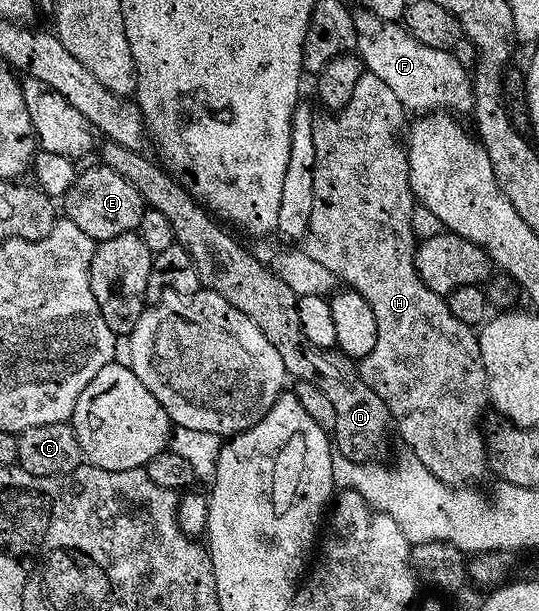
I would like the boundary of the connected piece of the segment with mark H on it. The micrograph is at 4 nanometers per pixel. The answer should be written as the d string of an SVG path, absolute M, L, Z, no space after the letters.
M365 71L364 77L354 86L354 94L344 109L335 114L325 115L325 120L323 117L319 121L318 127L314 130L314 211L310 213L310 226L303 238L302 247L306 254L310 254L310 258L316 259L322 266L326 266L326 270L333 272L337 281L353 288L358 294L362 294L362 298L366 298L366 302L370 302L370 310L374 310L374 322L378 322L378 342L374 342L374 350L370 350L370 354L366 354L363 360L359 361L359 379L366 386L370 386L370 390L374 390L374 394L378 394L378 398L382 398L382 402L386 402L386 406L392 414L395 431L397 428L401 438L408 443L408 448L412 451L409 453L422 466L426 466L426 470L430 470L430 474L434 474L434 478L438 478L444 484L468 486L473 482L480 482L476 480L482 479L490 472L490 448L486 443L485 436L483 438L480 434L479 428L480 415L483 414L484 407L489 407L490 404L488 379L480 353L480 337L474 331L473 325L458 322L458 318L454 318L454 314L450 314L447 299L427 288L416 272L418 237L412 228L414 197L408 177L408 154L401 137L400 140L396 137L399 132L401 135L402 129L405 127L404 116L406 117L406 109L400 103L398 94L394 94L394 90L390 90L390 86L386 86L386 82L382 82L382 78Z

